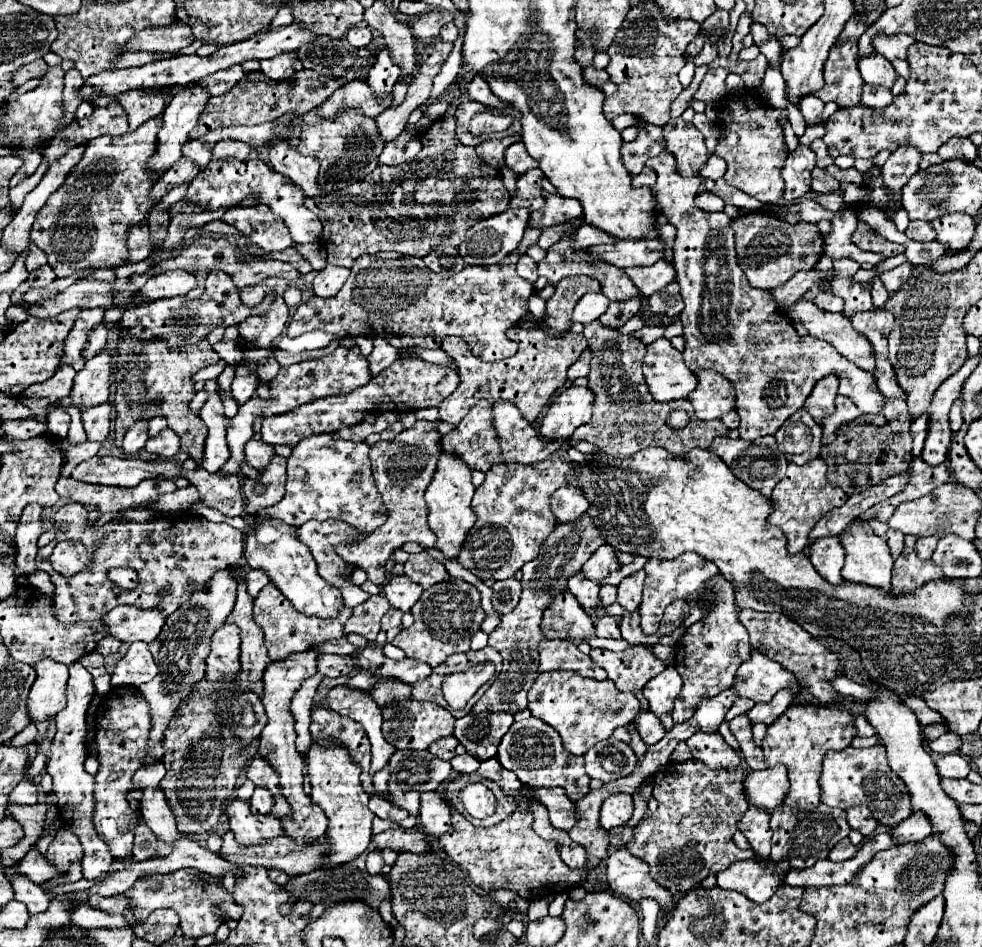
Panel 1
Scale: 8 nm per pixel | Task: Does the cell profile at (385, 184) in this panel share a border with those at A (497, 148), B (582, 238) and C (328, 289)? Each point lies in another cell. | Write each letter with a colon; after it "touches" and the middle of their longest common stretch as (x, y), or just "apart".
A: touches (484, 161)
B: apart
C: touches (343, 266)

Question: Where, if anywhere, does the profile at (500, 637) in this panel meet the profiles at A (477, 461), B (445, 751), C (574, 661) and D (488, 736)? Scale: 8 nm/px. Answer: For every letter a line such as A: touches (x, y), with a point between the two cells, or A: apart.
A: apart
B: apart
C: touches (538, 655)
D: touches (493, 712)

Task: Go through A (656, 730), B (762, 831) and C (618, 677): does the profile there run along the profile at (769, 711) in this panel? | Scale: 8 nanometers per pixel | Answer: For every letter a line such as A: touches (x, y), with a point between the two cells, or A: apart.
A: apart
B: apart
C: apart

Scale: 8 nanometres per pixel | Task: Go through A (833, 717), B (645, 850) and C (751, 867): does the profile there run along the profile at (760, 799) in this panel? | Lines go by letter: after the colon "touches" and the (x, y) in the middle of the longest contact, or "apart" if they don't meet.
A: touches (787, 777)
B: touches (744, 789)
C: apart

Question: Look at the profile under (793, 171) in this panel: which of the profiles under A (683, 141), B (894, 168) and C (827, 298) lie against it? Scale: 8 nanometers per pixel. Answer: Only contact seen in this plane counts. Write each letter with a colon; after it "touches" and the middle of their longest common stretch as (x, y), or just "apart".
A: apart
B: apart
C: apart

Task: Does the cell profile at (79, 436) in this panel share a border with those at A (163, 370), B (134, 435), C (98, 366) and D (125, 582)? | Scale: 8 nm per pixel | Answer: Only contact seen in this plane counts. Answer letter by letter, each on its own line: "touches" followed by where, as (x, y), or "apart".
A: apart
B: apart
C: touches (75, 405)
D: apart

